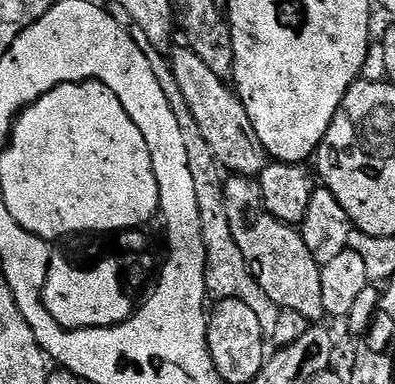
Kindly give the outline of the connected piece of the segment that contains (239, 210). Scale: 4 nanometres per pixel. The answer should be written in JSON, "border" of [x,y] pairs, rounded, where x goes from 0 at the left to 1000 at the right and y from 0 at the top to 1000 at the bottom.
{"border":[[[585,453],[562,492],[567,544],[590,583],[592,615],[618,651],[633,714],[678,776],[732,813],[767,820],[782,836],[813,833],[815,802],[815,698],[797,674],[790,643],[772,633],[752,589],[701,570],[673,547],[663,497],[630,456]]]}

